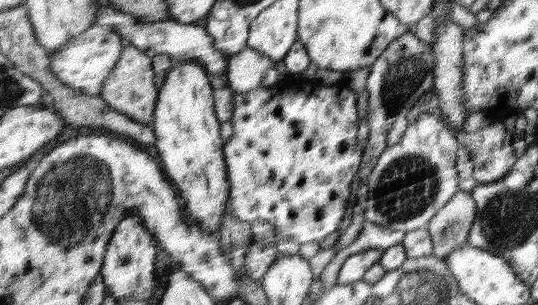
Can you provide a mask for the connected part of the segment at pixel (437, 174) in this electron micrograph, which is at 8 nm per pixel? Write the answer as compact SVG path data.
M416 113L406 128L401 140L393 146L386 146L368 176L369 191L364 215L367 221L393 230L409 232L428 224L440 212L457 191L455 172L457 142L453 130L445 128L440 116L429 113Z

